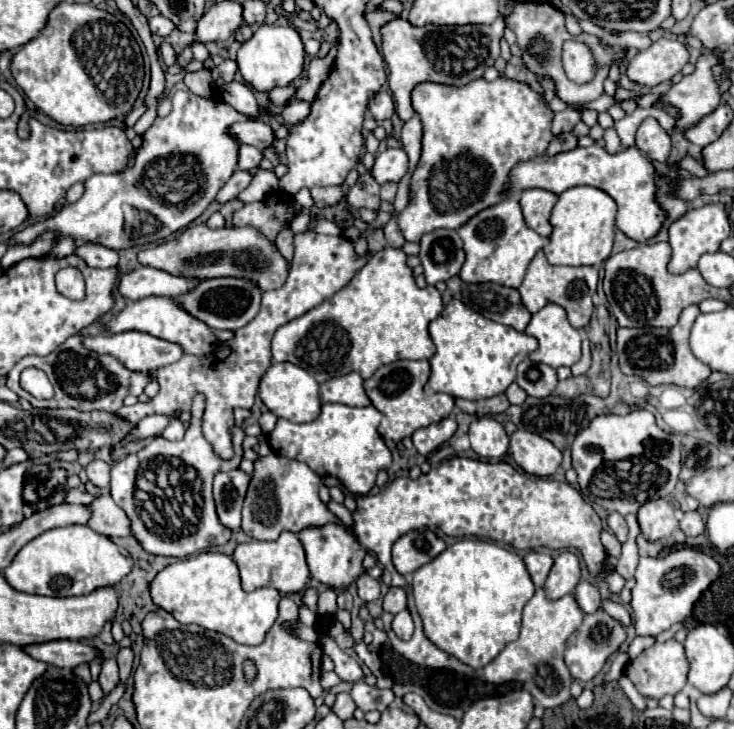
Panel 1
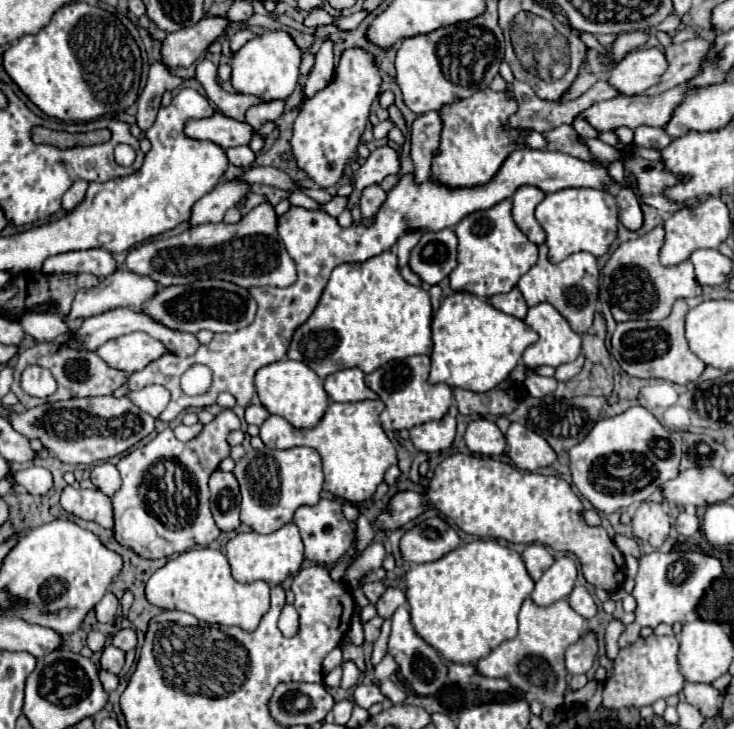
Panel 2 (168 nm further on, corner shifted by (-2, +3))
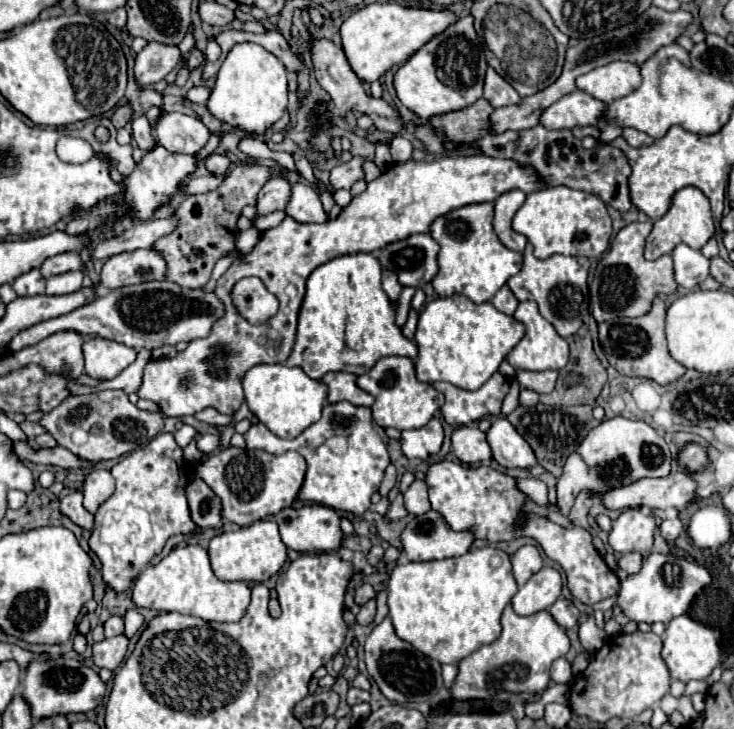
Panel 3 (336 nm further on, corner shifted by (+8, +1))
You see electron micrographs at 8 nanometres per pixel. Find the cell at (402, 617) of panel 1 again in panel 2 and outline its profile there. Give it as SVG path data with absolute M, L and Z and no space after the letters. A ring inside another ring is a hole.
M400 606L392 616L392 634L388 640L388 654L394 656L394 660L400 668L400 674L408 680L410 688L420 696L436 696L438 690L448 682L448 670L446 670L444 660L430 644L426 644L416 634L412 620L410 620L410 612L406 606Z

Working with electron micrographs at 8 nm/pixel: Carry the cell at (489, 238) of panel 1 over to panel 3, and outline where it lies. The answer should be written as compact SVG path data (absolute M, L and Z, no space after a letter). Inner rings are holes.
M466 204L440 218L430 226L430 236L438 242L438 274L432 278L432 288L438 296L464 294L472 302L490 302L494 294L506 284L506 280L520 272L522 254L508 250L492 230L494 204Z

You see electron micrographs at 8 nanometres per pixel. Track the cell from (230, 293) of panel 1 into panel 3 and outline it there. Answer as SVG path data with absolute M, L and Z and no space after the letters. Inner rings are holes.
M168 280L142 282L136 286L122 286L120 290L108 290L96 296L92 302L68 314L62 314L60 318L50 318L40 324L34 324L18 332L8 348L16 352L34 346L36 342L64 330L64 332L78 332L84 338L100 336L106 340L114 340L140 352L142 348L152 350L166 344L204 338L206 334L210 334L212 324L218 318L222 318L222 314L224 314L224 304L216 298L214 292L204 292L204 288L190 290Z

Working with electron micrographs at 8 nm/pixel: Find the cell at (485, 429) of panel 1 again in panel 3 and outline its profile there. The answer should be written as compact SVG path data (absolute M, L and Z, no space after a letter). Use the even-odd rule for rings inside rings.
M460 426L452 432L452 452L464 464L484 464L492 460L486 434L476 426Z

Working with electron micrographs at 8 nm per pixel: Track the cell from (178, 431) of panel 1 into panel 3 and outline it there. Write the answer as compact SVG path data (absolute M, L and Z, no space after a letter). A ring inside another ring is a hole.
M182 426L180 430L176 430L174 432L174 438L176 438L176 444L180 446L180 448L184 448L184 446L188 446L192 440L194 440L194 436L196 436L196 430L192 428L192 426Z

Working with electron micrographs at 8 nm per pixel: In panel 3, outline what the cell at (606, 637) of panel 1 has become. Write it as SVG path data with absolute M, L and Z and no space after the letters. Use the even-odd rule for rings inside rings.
M558 658L552 668L550 668L550 678L556 682L556 684L570 684L572 682L572 668L570 668L570 662L566 658Z

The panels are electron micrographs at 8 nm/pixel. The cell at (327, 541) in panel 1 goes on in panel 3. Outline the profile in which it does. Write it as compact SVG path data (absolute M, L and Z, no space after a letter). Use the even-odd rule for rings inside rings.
M304 506L300 510L294 508L284 508L280 514L276 514L276 524L280 528L280 538L282 542L296 550L296 552L332 552L340 546L344 534L340 530L340 516L328 508L328 506Z

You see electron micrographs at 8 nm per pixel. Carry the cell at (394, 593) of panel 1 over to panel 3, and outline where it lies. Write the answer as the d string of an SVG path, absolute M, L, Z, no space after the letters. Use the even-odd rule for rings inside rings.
M376 600L366 602L364 606L360 606L360 612L356 614L356 622L360 626L368 626L374 620L374 614L376 614Z

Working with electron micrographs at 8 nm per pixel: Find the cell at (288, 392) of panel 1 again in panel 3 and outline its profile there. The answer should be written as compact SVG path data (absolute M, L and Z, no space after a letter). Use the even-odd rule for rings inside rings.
M258 364L246 372L242 386L250 412L280 438L296 438L314 424L328 396L328 386L324 386L324 382L312 380L302 368L290 368L286 364Z

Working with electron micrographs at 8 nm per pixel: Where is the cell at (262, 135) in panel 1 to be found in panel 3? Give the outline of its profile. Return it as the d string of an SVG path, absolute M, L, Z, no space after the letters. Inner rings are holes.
M178 112L162 114L154 134L156 140L174 154L196 154L210 138L208 128L196 116Z

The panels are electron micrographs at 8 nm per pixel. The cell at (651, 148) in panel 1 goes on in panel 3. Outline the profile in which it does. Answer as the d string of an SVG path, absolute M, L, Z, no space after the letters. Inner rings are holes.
M624 128L622 138L624 138L624 140L626 140L630 146L634 146L634 148L650 146L650 144L654 142L654 138L652 138L652 136L648 136L648 134L644 134L644 132L636 130L636 128Z

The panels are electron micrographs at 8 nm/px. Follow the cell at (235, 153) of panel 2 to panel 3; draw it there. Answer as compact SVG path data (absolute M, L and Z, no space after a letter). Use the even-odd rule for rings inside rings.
M212 154L206 162L206 168L214 174L214 176L224 176L226 172L228 172L228 168L230 168L230 160L226 158L226 156L222 156L222 154Z

